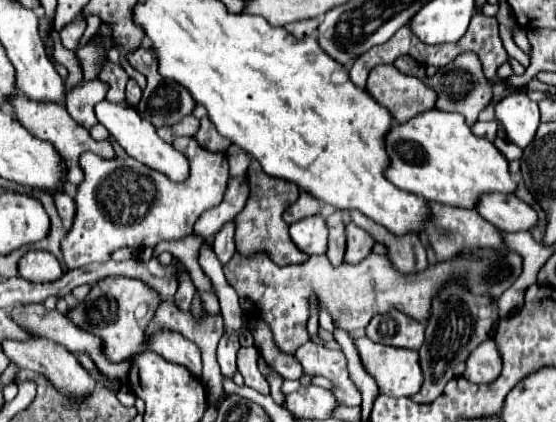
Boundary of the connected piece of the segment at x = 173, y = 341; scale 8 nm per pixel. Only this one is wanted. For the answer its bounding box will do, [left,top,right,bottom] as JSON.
[150,330,202,380]

